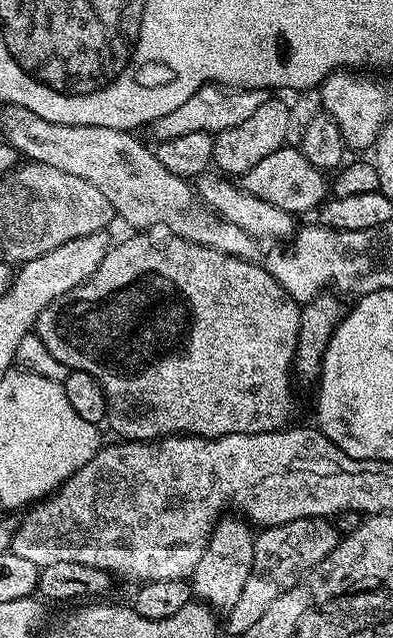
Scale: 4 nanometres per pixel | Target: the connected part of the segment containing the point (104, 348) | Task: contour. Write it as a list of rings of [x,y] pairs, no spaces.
[[[132,234],[129,240],[124,240],[121,244],[113,243],[109,247],[106,258],[102,258],[102,262],[98,266],[98,270],[88,280],[84,280],[74,290],[70,290],[66,294],[62,294],[54,302],[50,302],[50,306],[46,306],[46,310],[40,312],[39,318],[36,320],[34,335],[42,338],[42,342],[46,342],[46,350],[50,350],[50,354],[54,354],[54,358],[58,358],[58,362],[62,362],[73,372],[85,372],[94,378],[98,378],[98,382],[102,386],[102,390],[106,394],[106,406],[108,407],[108,414],[106,417],[106,424],[109,424],[114,431],[117,432],[121,441],[127,442],[130,440],[142,440],[151,442],[159,440],[165,436],[204,436],[209,440],[210,438],[218,438],[226,434],[262,434],[263,432],[274,432],[283,429],[289,423],[288,415],[292,412],[292,384],[294,385],[294,365],[296,363],[296,347],[298,346],[298,324],[300,322],[301,305],[296,301],[290,299],[286,294],[286,290],[281,284],[269,274],[267,268],[263,263],[257,262],[255,259],[245,258],[242,256],[231,256],[224,254],[218,250],[214,250],[210,246],[202,246],[195,244],[189,240],[184,240],[180,236],[171,234],[164,234],[161,240],[155,240],[152,234]]]

